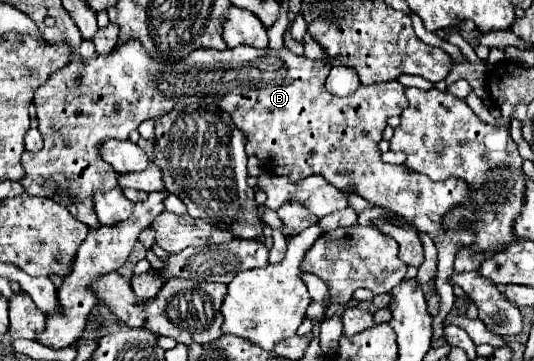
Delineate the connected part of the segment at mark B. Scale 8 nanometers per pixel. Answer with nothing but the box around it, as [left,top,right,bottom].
[20,40,474,342]

